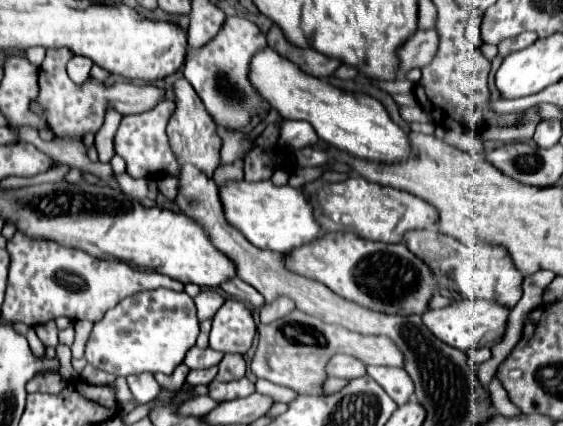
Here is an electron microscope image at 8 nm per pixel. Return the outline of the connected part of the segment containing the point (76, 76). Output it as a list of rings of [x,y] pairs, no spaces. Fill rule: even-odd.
[[[73,56],[73,60],[69,60],[69,64],[67,64],[69,78],[75,84],[83,84],[89,78],[91,66],[93,66],[93,62],[89,58],[85,58],[85,56]]]

